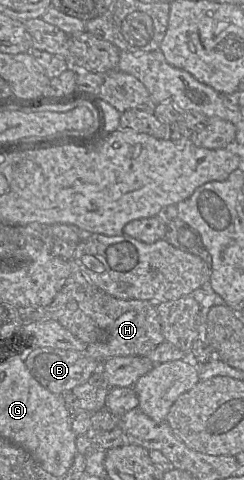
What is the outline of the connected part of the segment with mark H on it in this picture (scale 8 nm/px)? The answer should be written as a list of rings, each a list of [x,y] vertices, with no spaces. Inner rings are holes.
[[[73,258],[70,261],[71,273],[50,305],[40,307],[37,311],[33,310],[35,308],[18,308],[24,324],[27,321],[38,320],[55,320],[59,322],[71,334],[84,343],[84,353],[99,363],[118,356],[147,356],[149,352],[165,341],[157,311],[158,303],[144,300],[123,300],[110,296],[100,290],[86,277],[75,264]]]

